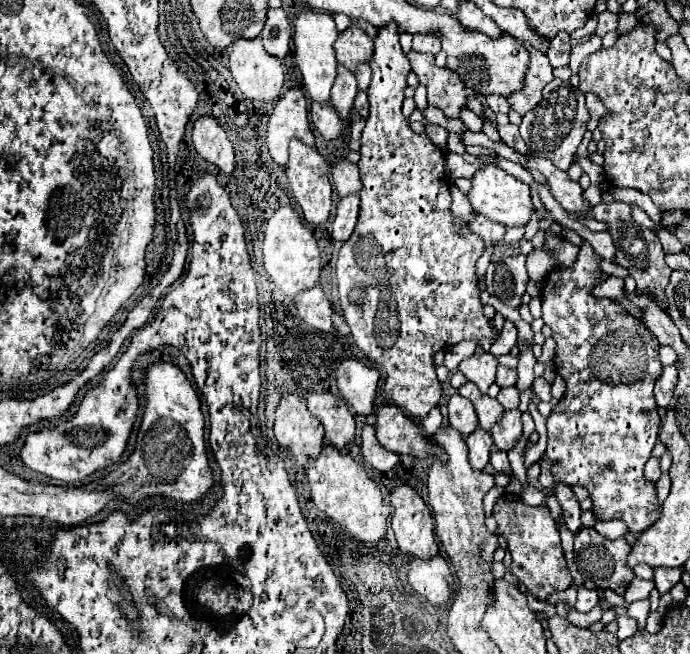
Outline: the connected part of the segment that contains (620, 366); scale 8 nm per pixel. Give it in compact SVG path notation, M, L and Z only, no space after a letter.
M585 242L579 250L573 268L559 268L549 272L543 280L543 320L553 330L557 342L555 348L555 370L567 382L565 396L551 410L547 418L547 460L551 462L551 474L555 482L573 486L579 484L587 488L593 502L591 512L597 520L623 520L633 534L639 534L653 526L661 516L661 504L657 500L655 484L643 474L645 462L651 458L651 450L657 442L657 432L661 426L661 416L657 412L653 386L663 366L659 362L659 342L639 318L627 314L621 304L609 298L591 296L591 288L599 280L601 258Z

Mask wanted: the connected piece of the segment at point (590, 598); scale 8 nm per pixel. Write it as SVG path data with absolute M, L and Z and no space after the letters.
M581 584L581 588L577 590L577 604L575 604L575 610L579 612L589 612L595 604L599 602L597 598L597 590L589 590Z

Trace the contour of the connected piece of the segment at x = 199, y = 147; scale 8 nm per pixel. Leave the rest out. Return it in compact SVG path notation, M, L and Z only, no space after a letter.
M203 116L195 122L193 146L205 162L215 164L225 176L233 174L236 164L233 146L215 118Z

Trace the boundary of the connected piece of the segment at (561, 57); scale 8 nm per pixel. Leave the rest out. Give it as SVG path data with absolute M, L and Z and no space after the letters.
M559 32L559 36L555 36L555 40L549 44L547 50L547 58L553 66L561 66L561 64L569 64L569 52L567 52L567 44L569 44L569 34Z

